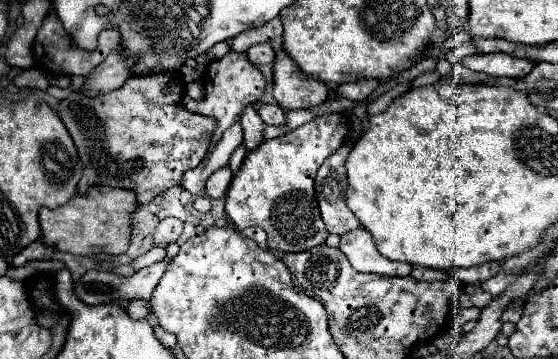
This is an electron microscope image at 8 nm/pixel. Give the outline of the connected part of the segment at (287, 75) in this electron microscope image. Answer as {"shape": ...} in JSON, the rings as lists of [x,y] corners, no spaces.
{"shape":[[[280,47],[274,59],[274,97],[284,111],[308,109],[326,101],[328,89],[324,83],[302,75],[294,59]]]}

